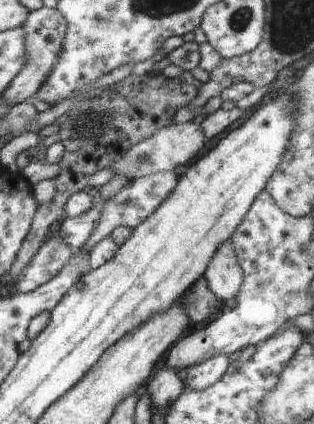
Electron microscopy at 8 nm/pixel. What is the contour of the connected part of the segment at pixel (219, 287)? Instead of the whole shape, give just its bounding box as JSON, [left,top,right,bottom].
[203,239,242,304]

